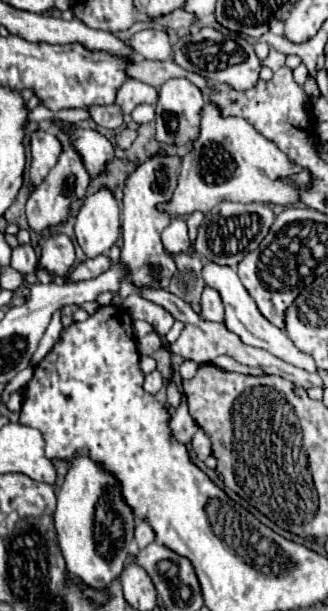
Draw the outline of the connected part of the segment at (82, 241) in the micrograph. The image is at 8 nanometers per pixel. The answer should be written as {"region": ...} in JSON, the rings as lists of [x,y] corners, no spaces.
{"region":[[[107,188],[85,198],[75,222],[75,236],[87,258],[107,254],[119,238],[119,228],[119,206]]]}

